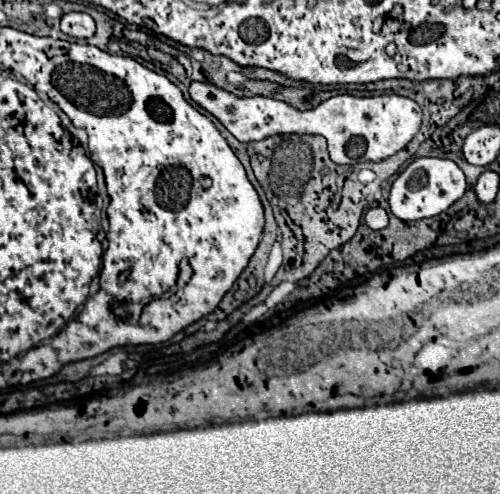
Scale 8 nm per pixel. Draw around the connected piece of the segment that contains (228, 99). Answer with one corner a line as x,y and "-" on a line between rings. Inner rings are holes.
192,82
190,98
212,116
216,116
224,124
224,128
240,142
256,142
276,134
318,134
324,136
328,142
330,160
350,166
360,162
378,162
396,154
398,150
406,148
406,144
416,136
422,124
422,108
414,100
398,94
366,98
340,94
304,112
292,108
286,102
266,96
238,98
210,82

